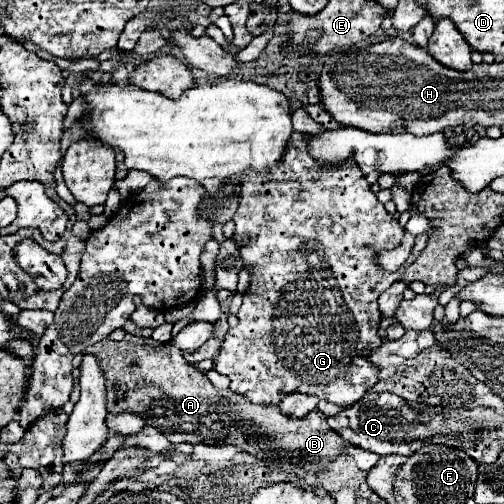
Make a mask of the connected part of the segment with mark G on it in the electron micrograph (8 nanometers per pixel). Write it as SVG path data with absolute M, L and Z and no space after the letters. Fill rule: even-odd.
M300 132L292 134L292 140L290 140L290 146L288 146L288 152L286 152L284 160L276 168L272 168L272 172L266 172L266 176L260 182L258 182L258 174L256 172L246 172L244 174L240 206L238 206L236 216L232 220L236 224L234 240L240 246L240 254L242 254L244 266L250 270L252 280L250 280L250 288L244 294L242 306L238 310L240 324L226 332L226 338L224 338L224 344L220 348L220 354L216 358L214 368L220 374L230 378L230 390L232 392L242 394L250 402L256 402L256 404L270 404L270 402L278 404L282 400L282 396L286 396L290 392L302 392L302 394L316 394L316 396L320 396L320 398L324 398L328 402L344 406L344 408L352 406L356 400L360 400L378 382L378 370L366 362L368 348L374 348L376 344L382 342L378 338L378 334L376 334L378 322L382 320L376 300L378 300L378 296L386 288L390 288L402 276L402 270L400 272L386 272L376 262L376 254L382 252L382 250L392 250L392 248L400 246L404 230L398 226L396 218L386 212L384 204L370 190L370 184L366 182L362 170L358 168L358 164L352 158L348 158L340 166L328 166L328 168L326 166L318 166L318 162L312 160L310 150L308 150L308 134L300 134Z

